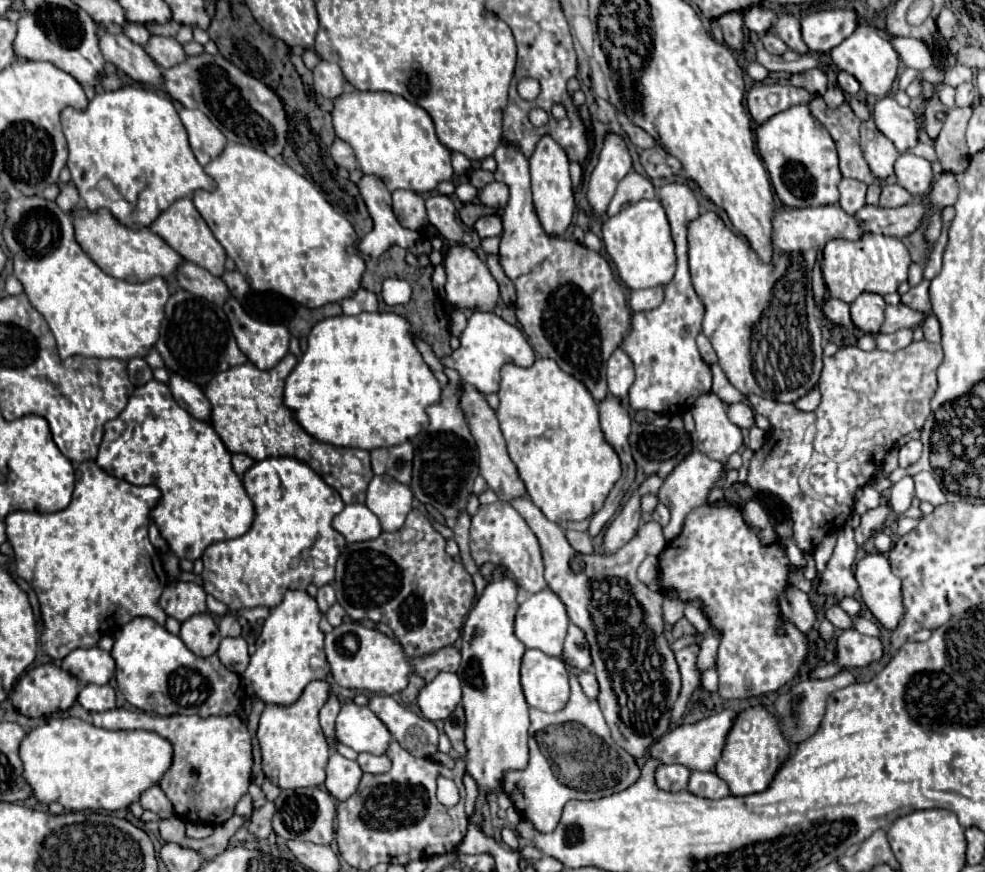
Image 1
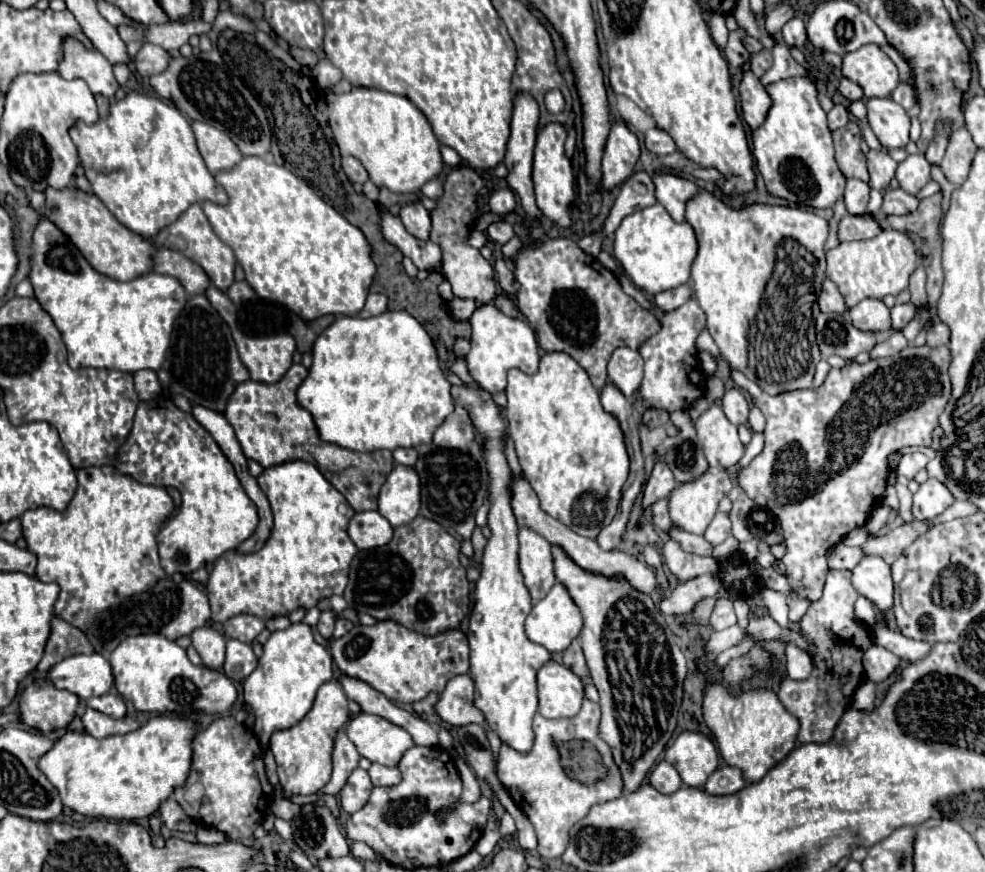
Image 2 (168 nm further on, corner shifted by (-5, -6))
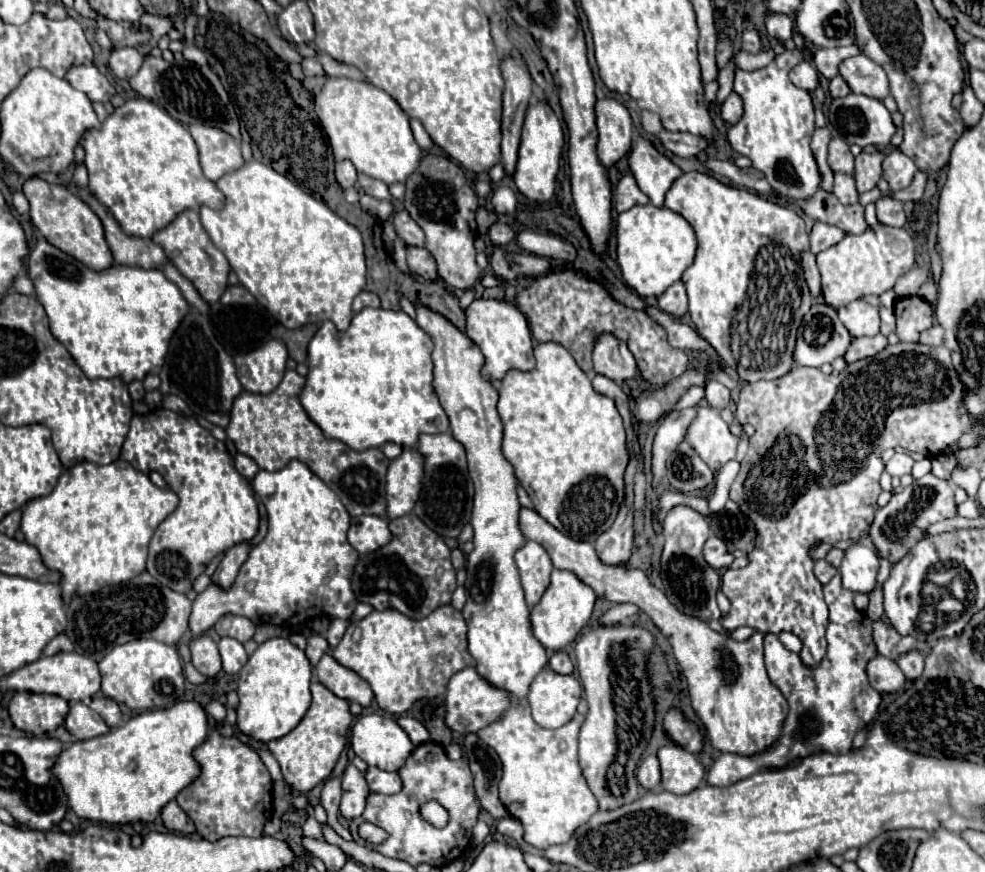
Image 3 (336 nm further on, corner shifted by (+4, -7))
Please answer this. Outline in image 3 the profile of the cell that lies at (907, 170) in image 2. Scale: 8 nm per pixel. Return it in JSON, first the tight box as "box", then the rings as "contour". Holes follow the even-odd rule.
{"box":[883,148,917,192],"contour":[[[897,148],[893,152],[889,152],[883,160],[883,178],[887,180],[887,184],[893,192],[907,188],[913,182],[915,172],[917,172],[915,162]]]}

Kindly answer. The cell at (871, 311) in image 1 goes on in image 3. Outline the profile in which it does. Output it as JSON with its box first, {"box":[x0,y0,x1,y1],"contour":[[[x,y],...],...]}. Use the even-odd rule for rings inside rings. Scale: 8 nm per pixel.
{"box":[837,300,879,336],"contour":[[[855,300],[837,310],[839,320],[851,336],[875,336],[879,334],[879,312],[875,306]]]}

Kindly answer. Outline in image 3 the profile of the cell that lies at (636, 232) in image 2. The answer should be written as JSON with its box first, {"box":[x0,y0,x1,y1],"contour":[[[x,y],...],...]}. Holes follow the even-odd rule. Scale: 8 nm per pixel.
{"box":[617,206,697,298],"contour":[[[633,206],[617,218],[617,262],[627,286],[641,298],[661,296],[671,284],[679,282],[683,272],[693,264],[697,240],[691,224],[665,206]]]}

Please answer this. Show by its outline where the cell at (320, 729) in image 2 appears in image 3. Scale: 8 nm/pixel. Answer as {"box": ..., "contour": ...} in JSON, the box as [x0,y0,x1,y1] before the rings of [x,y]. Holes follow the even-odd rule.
{"box":[267,682,353,794],"contour":[[[321,682],[311,684],[313,702],[307,710],[305,718],[299,722],[295,730],[291,730],[287,736],[273,740],[267,744],[271,754],[277,758],[283,778],[289,786],[297,788],[301,794],[307,794],[311,788],[315,788],[319,782],[323,782],[335,768],[343,748],[345,748],[345,736],[353,722],[353,714],[349,712],[349,702],[335,696],[331,690],[327,690]]]}

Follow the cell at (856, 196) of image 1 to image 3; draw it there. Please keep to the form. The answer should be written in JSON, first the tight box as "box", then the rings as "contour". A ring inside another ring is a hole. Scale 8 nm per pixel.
{"box":[833,172,857,204],"contour":[[[835,172],[835,184],[833,184],[833,194],[839,198],[843,204],[857,204],[857,190],[855,190],[855,180],[849,174]]]}

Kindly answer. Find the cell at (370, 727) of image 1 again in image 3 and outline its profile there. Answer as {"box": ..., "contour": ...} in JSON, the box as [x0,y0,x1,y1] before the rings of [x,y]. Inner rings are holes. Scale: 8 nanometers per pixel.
{"box":[351,714,415,772],"contour":[[[365,714],[365,716],[359,716],[351,728],[351,748],[369,766],[377,766],[387,772],[397,772],[405,764],[407,756],[413,752],[415,746],[395,718],[381,716],[381,714]]]}

